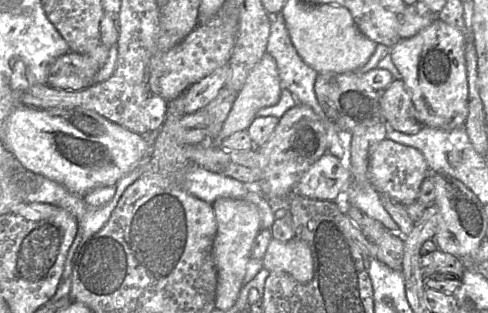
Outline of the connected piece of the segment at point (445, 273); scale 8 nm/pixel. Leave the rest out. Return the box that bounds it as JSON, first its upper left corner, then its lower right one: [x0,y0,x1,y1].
[420,249,466,279]

